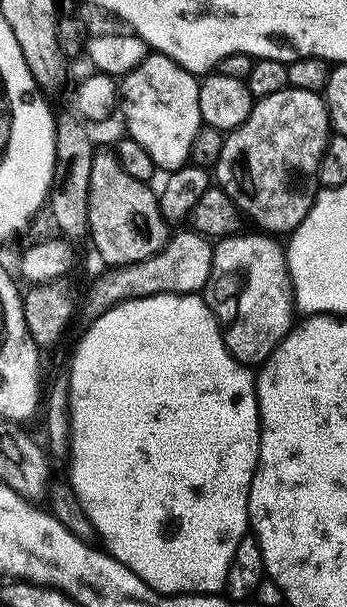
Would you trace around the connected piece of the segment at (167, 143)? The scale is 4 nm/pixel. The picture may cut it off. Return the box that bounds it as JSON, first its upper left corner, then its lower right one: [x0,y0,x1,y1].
[119,52,203,173]

